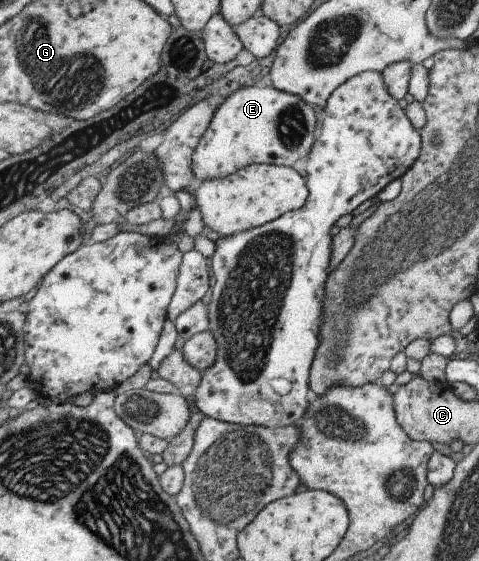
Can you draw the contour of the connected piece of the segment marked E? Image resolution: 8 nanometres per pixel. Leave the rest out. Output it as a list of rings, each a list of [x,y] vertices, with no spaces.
[[[243,86],[221,101],[213,121],[195,150],[192,170],[201,182],[206,179],[232,176],[239,169],[254,163],[292,167],[295,162],[304,164],[316,145],[320,112],[299,96],[278,90],[275,86]]]

